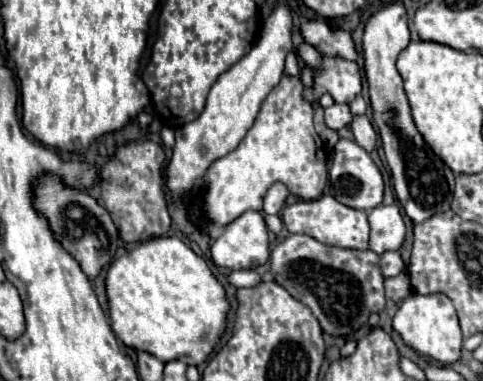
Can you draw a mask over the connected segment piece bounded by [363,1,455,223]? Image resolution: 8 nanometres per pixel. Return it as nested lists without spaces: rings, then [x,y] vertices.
[[[391,1],[381,7],[365,25],[363,33],[363,55],[365,55],[365,75],[369,81],[369,95],[373,107],[373,125],[377,125],[383,151],[393,175],[393,187],[397,199],[405,213],[413,219],[413,223],[421,223],[435,213],[443,213],[449,209],[453,191],[455,191],[455,175],[447,165],[425,145],[421,133],[417,131],[407,95],[403,91],[403,79],[395,67],[399,53],[409,45],[409,27],[407,27],[407,11],[399,1]]]

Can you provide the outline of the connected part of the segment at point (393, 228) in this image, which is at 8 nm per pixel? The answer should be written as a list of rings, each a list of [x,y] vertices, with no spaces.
[[[379,205],[369,213],[369,249],[375,253],[399,251],[405,239],[405,223],[397,205]]]

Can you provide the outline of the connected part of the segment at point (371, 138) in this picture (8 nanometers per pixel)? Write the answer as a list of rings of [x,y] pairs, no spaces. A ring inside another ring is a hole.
[[[355,115],[353,121],[351,121],[351,131],[355,135],[355,141],[365,149],[365,151],[373,151],[375,147],[375,129],[371,125],[371,121],[365,117],[365,115]]]

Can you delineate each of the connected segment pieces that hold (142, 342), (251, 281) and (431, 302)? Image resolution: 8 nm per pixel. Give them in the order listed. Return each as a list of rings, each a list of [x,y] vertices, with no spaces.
[[[157,237],[141,243],[133,251],[125,253],[111,263],[107,271],[107,297],[111,327],[127,347],[137,351],[147,351],[159,361],[167,363],[171,359],[185,361],[189,365],[201,365],[213,353],[223,329],[227,327],[227,313],[231,309],[225,287],[209,271],[209,265],[191,247],[187,247],[177,237]]]
[[[233,271],[229,275],[229,283],[233,283],[235,287],[255,287],[261,283],[261,277],[255,271]]]
[[[433,293],[433,295],[409,295],[399,311],[393,317],[395,331],[403,337],[403,341],[413,347],[419,355],[429,357],[439,363],[455,363],[461,357],[463,349],[463,335],[457,319],[457,311],[453,307],[453,301],[445,293]]]

